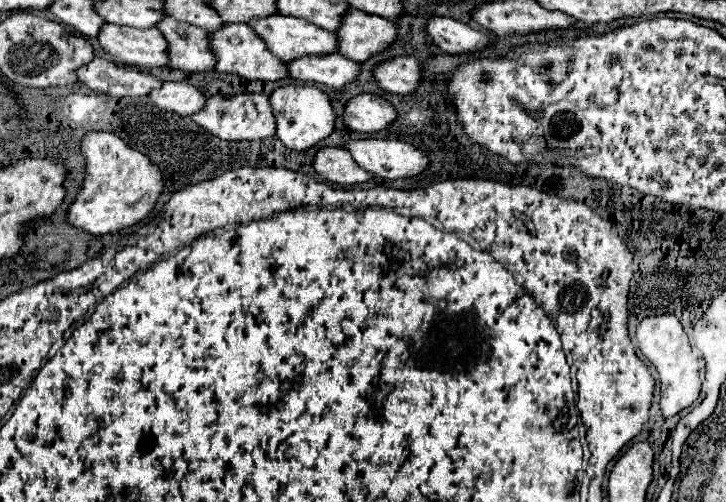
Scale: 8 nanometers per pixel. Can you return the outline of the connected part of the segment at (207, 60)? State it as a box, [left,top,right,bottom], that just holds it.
[157,17,217,73]

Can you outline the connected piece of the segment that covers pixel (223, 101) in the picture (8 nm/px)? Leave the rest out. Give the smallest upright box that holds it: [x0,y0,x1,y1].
[193,93,275,141]

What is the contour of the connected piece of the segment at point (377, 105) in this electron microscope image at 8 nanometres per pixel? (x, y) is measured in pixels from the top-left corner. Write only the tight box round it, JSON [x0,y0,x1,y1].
[345,93,397,133]

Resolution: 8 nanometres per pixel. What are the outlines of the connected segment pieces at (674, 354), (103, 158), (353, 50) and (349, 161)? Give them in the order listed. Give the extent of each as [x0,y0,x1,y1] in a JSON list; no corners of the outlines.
[[637,315,701,417],[69,133,163,235],[337,9,399,63],[313,147,373,185]]

